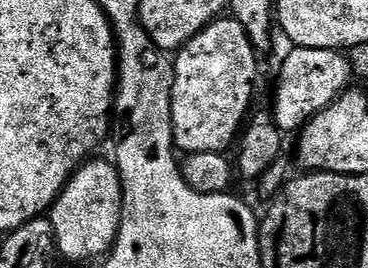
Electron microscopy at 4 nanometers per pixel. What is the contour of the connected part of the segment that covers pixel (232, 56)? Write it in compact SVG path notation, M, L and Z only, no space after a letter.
M219 18L213 24L196 34L179 48L173 57L174 89L172 90L172 130L174 131L174 146L179 153L193 154L195 152L227 151L230 143L240 136L238 127L250 108L250 99L254 96L254 79L258 76L259 57L254 51L252 42L239 20Z

